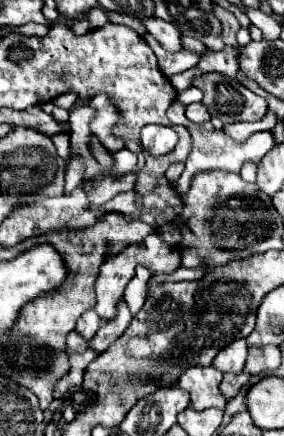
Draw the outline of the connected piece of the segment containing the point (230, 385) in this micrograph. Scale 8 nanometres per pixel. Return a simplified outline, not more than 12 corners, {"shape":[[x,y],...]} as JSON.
{"shape":[[226,373],[220,383],[220,393],[226,401],[234,399],[250,375]]}

